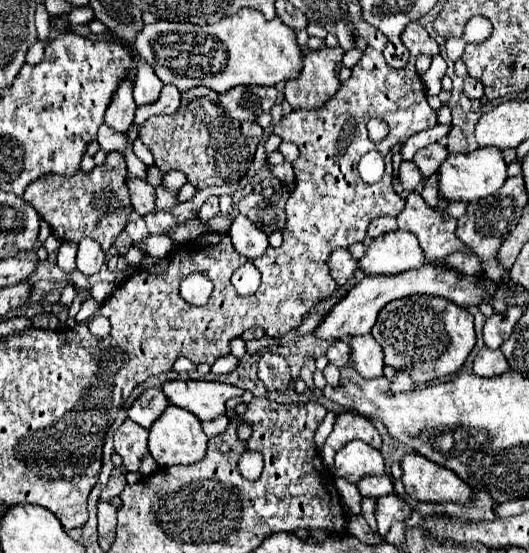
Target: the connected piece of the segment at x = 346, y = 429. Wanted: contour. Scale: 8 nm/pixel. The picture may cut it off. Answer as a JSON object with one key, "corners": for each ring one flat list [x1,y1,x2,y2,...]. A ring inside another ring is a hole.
{"corners":[[351,411,339,413,335,417,333,431,327,437,320,453,327,468,333,467,335,453,343,447,343,443,349,443,353,439,361,439,375,449,381,447,381,435,367,417,363,417,359,413,351,413]]}

